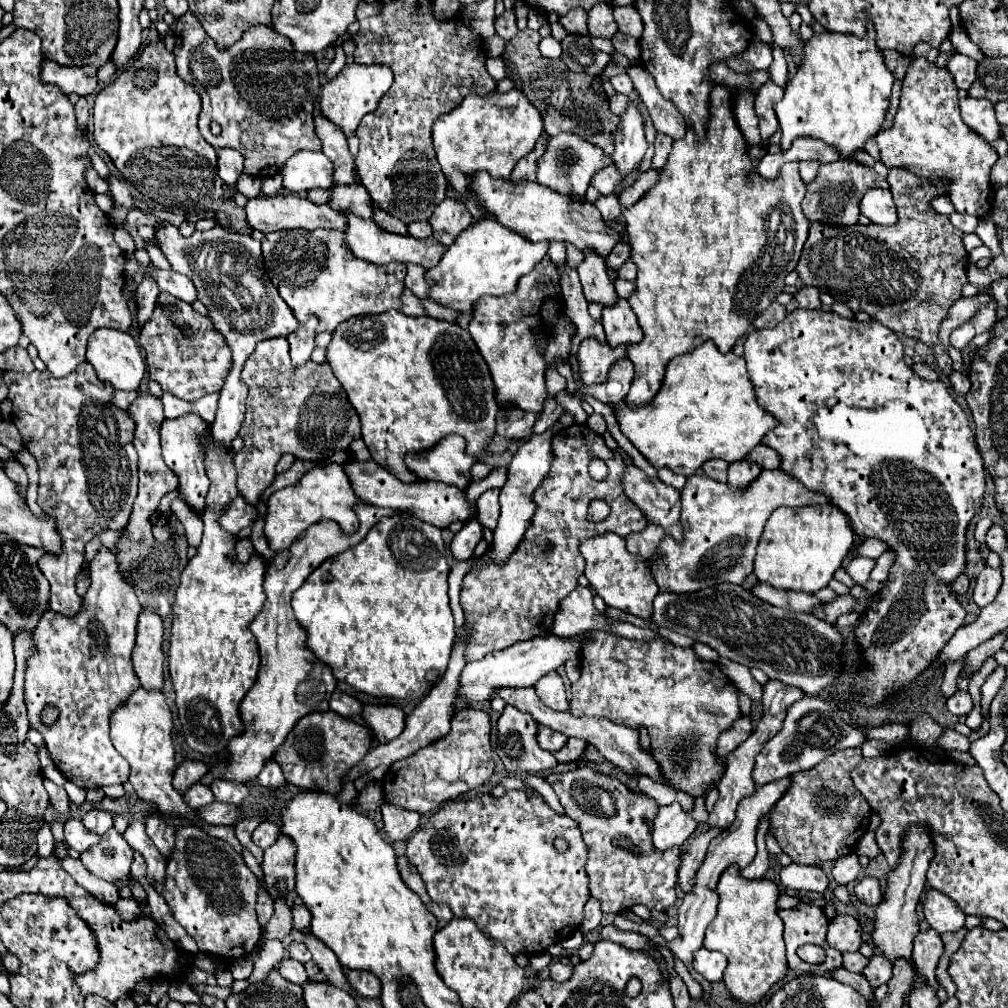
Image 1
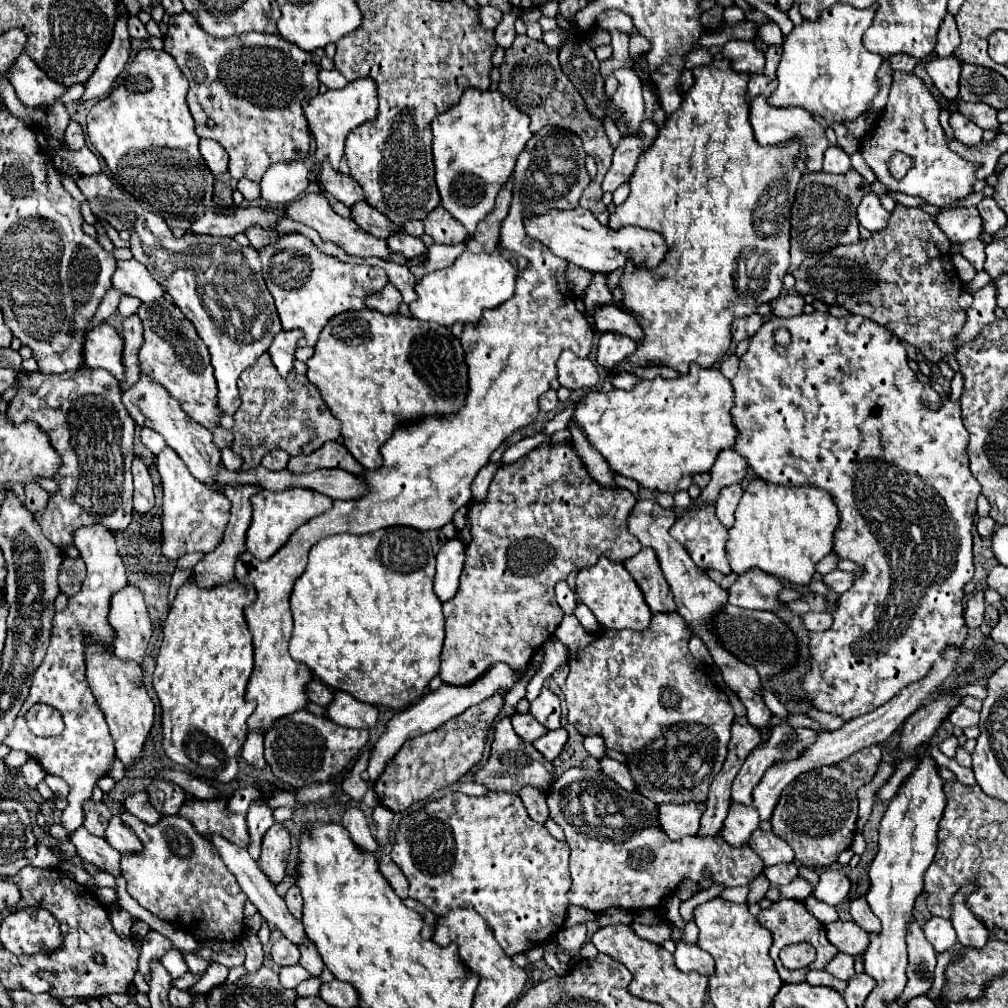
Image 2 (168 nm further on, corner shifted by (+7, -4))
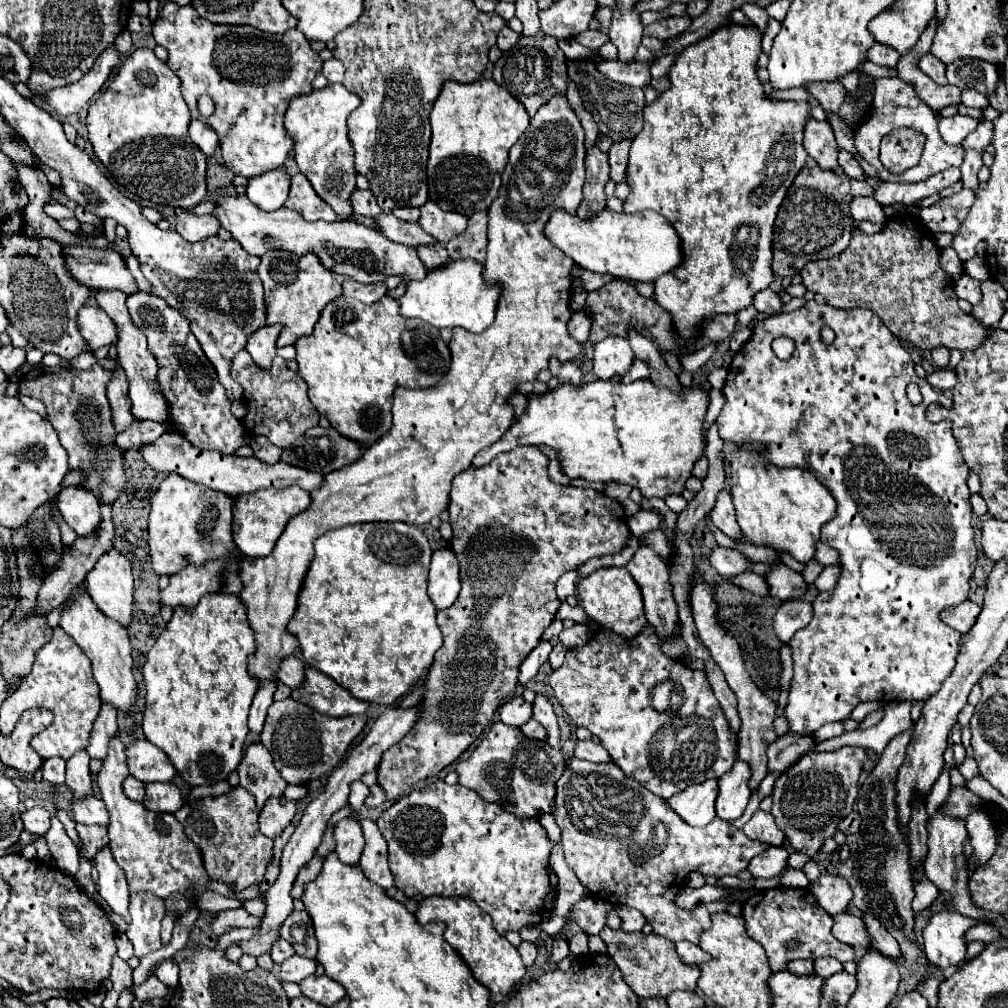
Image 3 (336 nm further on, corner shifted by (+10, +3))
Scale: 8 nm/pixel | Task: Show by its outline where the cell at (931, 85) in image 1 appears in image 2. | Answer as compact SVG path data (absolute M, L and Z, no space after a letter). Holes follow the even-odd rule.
M893 74L887 106L875 120L873 130L863 136L859 152L867 166L875 172L877 180L889 190L919 196L941 210L953 208L955 200L961 200L973 192L971 188L975 184L975 166L947 148L945 132L939 124L939 104L915 74ZM897 152L905 152L913 158L913 168L903 180L893 180L887 170L889 158Z

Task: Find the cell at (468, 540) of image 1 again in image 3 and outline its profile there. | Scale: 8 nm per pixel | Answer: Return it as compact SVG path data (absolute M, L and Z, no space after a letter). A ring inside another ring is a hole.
M450 547L434 551L430 573L428 573L428 595L436 609L450 607L460 593L460 565L456 563L456 553Z

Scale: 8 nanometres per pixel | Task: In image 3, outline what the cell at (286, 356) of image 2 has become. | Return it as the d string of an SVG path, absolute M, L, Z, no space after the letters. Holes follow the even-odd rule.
M266 325L266 327L260 327L256 333L252 333L252 337L248 339L246 351L252 355L256 365L264 369L272 367L272 359L276 355L276 339L280 331L282 331L280 325Z

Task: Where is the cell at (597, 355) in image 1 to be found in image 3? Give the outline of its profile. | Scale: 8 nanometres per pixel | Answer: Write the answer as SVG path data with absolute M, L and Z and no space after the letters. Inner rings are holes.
M558 359L550 361L550 371L554 377L558 377L560 383L574 383L578 385L582 381L582 367L574 361L570 363L562 363Z

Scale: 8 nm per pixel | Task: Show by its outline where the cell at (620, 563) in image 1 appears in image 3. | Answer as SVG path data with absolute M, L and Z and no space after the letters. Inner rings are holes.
M600 567L588 577L578 581L578 597L580 605L586 611L588 617L592 617L600 627L612 629L614 633L622 635L624 639L634 639L648 621L644 619L644 605L640 587L636 587L636 581L626 571L626 567Z

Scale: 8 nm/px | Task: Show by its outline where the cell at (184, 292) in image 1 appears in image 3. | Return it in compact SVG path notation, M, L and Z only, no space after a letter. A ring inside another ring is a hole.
M62 245L62 251L66 255L70 275L76 281L92 287L94 291L120 289L126 295L138 291L138 283L120 253L110 249L90 249L74 245Z

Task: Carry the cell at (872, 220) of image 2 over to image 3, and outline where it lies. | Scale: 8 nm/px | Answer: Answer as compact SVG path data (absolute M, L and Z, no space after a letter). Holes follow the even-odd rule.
M854 197L850 203L850 213L856 221L872 221L872 223L884 223L884 207L874 197Z

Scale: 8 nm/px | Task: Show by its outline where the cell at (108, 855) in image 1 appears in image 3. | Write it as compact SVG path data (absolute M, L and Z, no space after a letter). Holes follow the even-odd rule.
M78 751L66 761L66 785L72 789L74 799L86 799L94 795L94 781L88 769L90 757L86 751Z

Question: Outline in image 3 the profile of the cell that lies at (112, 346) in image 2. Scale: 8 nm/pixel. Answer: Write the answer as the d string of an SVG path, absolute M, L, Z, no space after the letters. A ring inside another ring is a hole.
M86 305L78 313L78 329L90 351L108 347L116 341L116 323L96 305Z

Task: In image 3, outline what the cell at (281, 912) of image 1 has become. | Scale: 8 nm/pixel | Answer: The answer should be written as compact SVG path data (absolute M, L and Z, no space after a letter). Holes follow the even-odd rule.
M330 826L326 829L323 839L322 839L322 843L320 844L320 846L318 847L315 856L325 856L328 853L332 852L335 850L335 839L334 839L334 826Z

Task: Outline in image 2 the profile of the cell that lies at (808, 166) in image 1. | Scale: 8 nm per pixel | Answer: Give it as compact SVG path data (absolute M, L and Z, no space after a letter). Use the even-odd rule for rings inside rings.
M757 96L751 100L751 126L755 130L755 138L761 146L775 145L785 142L793 134L801 136L803 144L806 146L806 165L811 172L819 172L823 166L823 152L831 146L827 136L825 136L825 128L821 124L817 124L811 114L803 108L795 106L787 106L787 108L775 108L775 106L767 106L767 100L763 96Z

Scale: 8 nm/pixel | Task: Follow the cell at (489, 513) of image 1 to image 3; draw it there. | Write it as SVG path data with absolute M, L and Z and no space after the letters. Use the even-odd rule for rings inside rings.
M620 379L594 381L584 385L564 383L554 391L532 395L526 413L512 423L498 443L482 449L472 467L488 465L498 453L510 451L518 445L550 445L560 453L562 469L568 477L584 477L588 481L620 481L630 487L638 487L644 497L680 495L686 479L692 475L694 463L704 455L704 419L708 413L710 395L700 385L680 389L680 395L668 391L668 387L656 387L652 379L640 379L630 385Z

